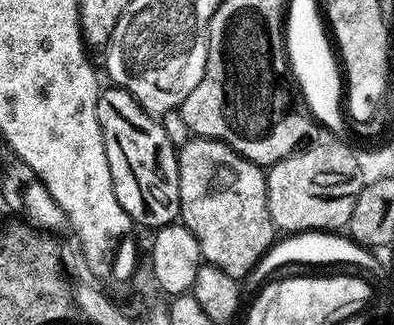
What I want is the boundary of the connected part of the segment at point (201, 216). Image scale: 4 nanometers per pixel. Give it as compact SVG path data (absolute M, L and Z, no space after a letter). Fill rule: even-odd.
M195 136L188 139L187 143L178 149L177 155L179 158L179 220L197 238L199 255L206 263L217 266L217 270L225 270L225 274L229 274L234 280L242 281L251 273L253 266L257 266L259 259L270 250L277 239L277 229L273 218L269 214L267 178L264 169L253 163L252 160L246 160L239 152L234 152L224 140L210 140L204 136Z

